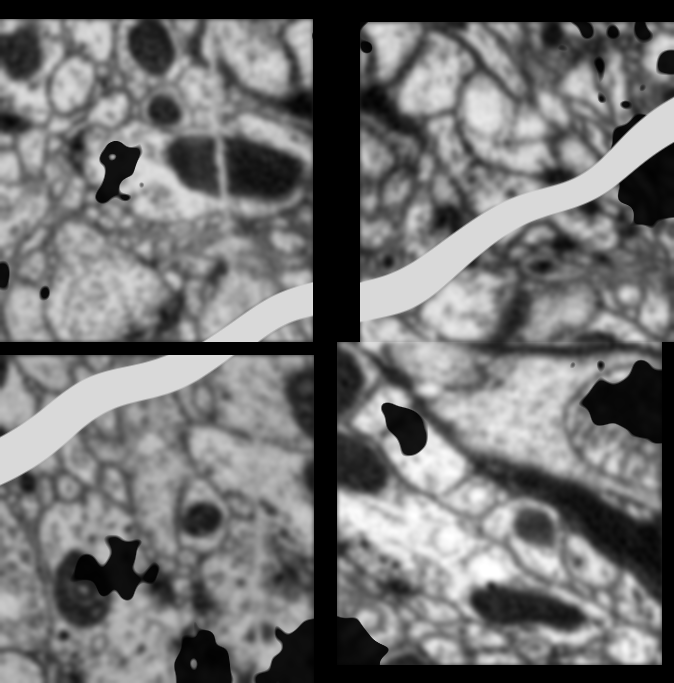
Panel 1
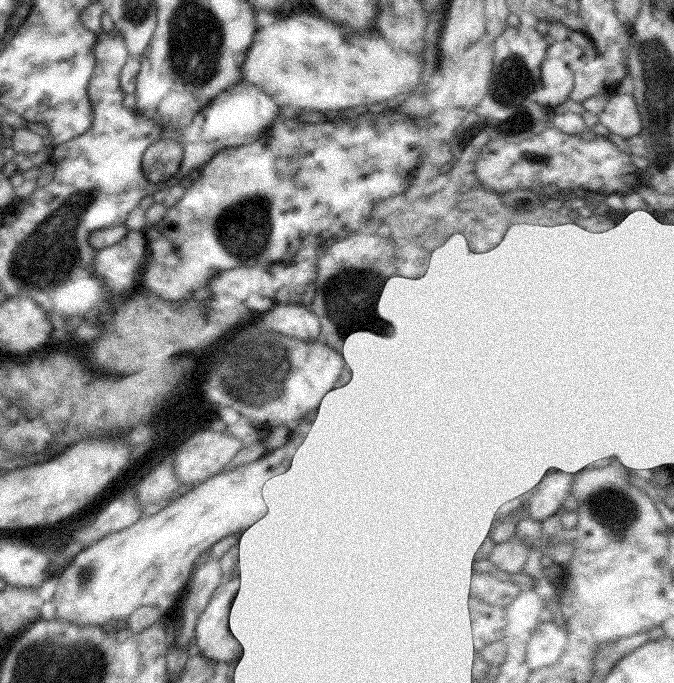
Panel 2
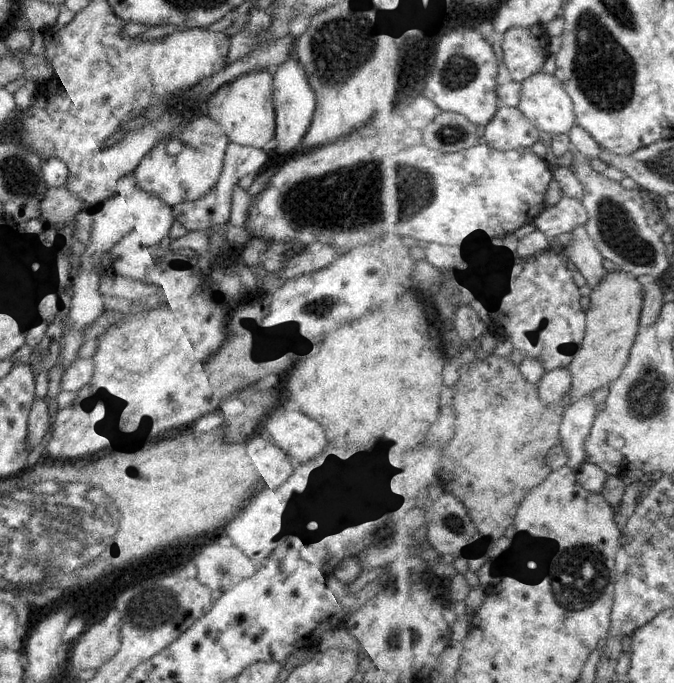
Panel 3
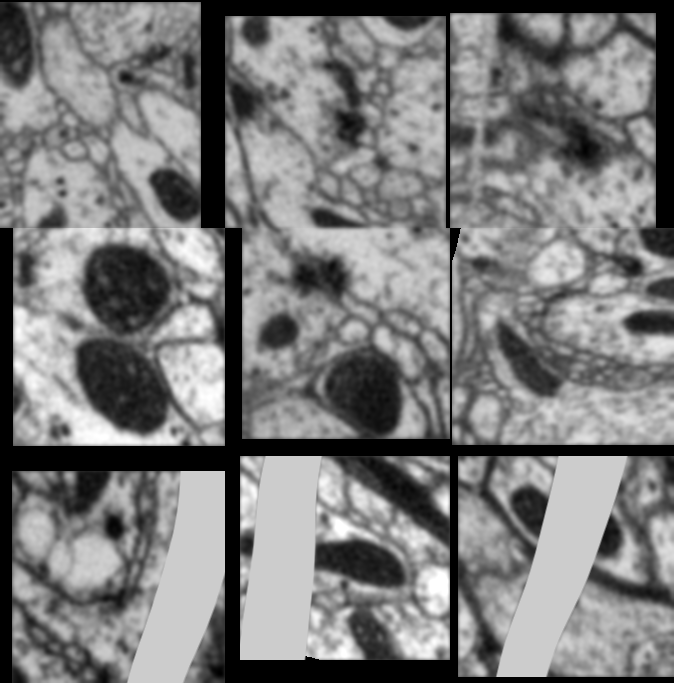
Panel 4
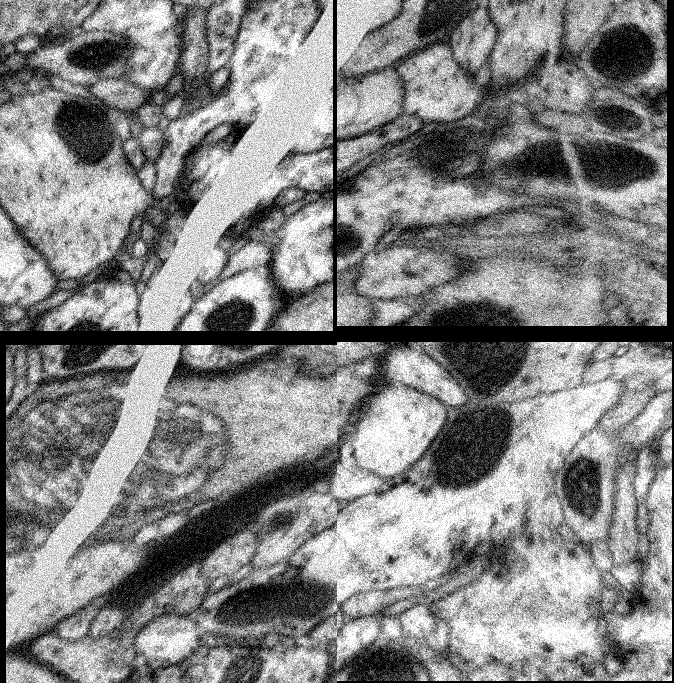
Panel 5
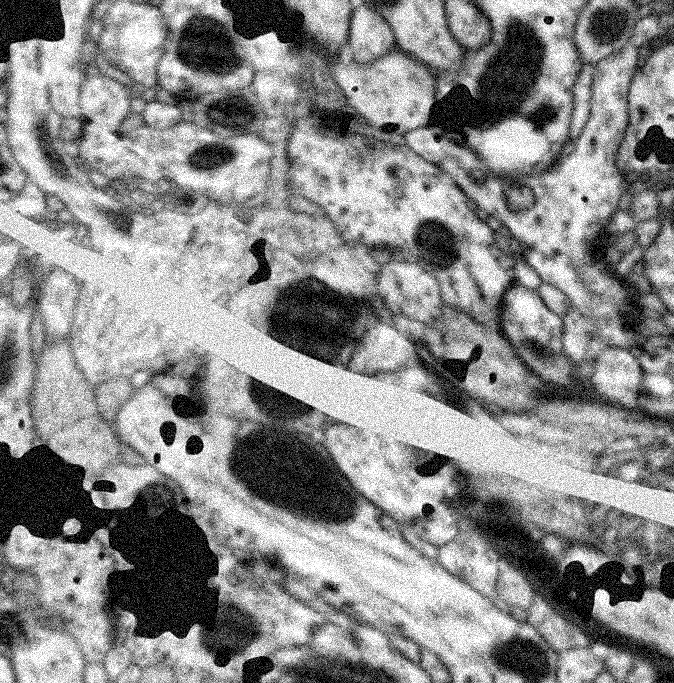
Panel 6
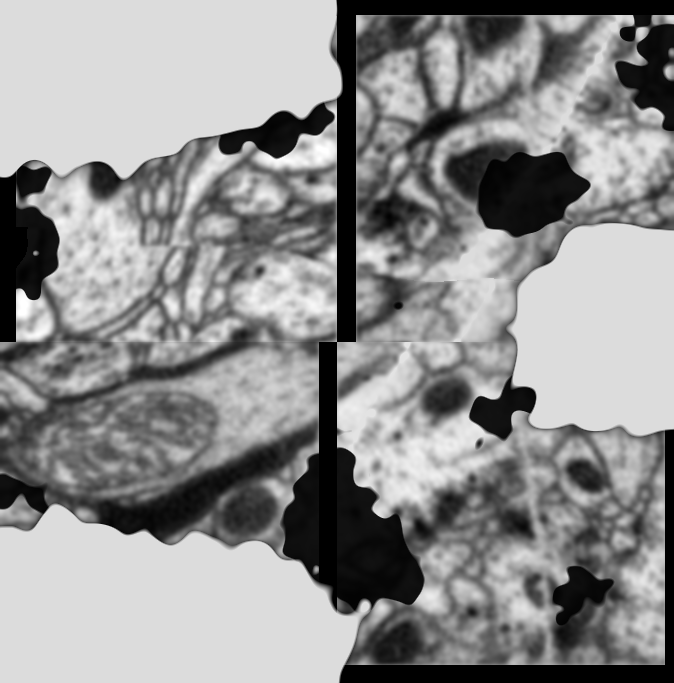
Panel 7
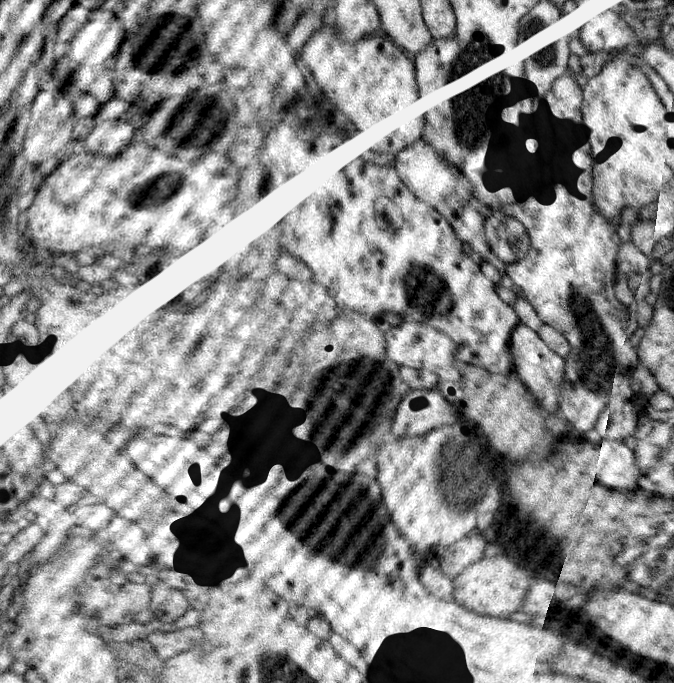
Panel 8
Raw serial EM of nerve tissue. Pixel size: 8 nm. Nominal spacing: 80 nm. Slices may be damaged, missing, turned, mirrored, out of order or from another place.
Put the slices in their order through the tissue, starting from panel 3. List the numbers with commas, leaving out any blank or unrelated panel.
3, 7, 1, 5, 4, 6, 8, 2

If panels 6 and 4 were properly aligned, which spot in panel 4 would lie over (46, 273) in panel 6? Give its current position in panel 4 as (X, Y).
(472, 411)

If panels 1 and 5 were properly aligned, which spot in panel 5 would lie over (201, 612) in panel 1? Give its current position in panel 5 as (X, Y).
(599, 622)

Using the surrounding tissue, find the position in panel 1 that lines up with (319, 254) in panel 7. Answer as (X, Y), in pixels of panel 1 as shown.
(487, 300)

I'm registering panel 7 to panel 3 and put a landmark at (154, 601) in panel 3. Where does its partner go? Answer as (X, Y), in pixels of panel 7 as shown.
(249, 507)

